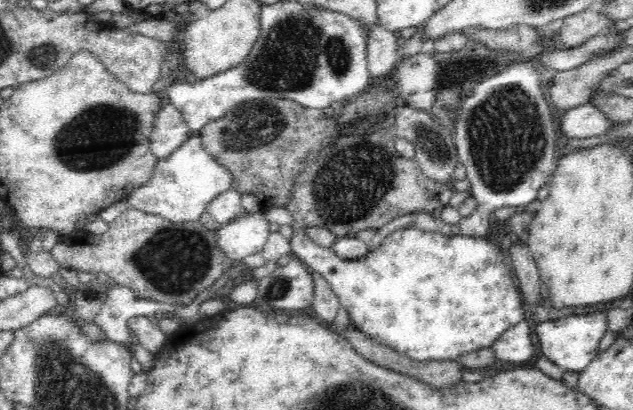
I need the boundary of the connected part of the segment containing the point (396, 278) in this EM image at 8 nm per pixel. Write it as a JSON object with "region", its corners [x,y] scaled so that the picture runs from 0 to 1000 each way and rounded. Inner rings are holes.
{"region":[[[482,556],[479,559],[469,559],[469,566],[464,566],[461,583],[458,585],[458,600],[460,600],[460,615],[461,620],[472,634],[476,634],[480,641],[485,641],[485,649],[494,659],[494,663],[506,666],[515,683],[517,690],[523,698],[526,705],[526,712],[529,712],[531,722],[534,724],[534,732],[537,734],[537,749],[545,754],[548,763],[551,763],[553,776],[553,790],[561,793],[564,802],[569,802],[570,810],[580,812],[583,822],[588,822],[589,829],[599,832],[602,839],[613,841],[618,849],[622,849],[627,859],[632,859],[633,863],[638,863],[640,868],[651,871],[652,878],[662,878],[662,880],[671,880],[671,878],[722,878],[725,868],[731,868],[731,863],[741,863],[741,859],[754,859],[754,854],[760,854],[760,849],[773,849],[779,844],[779,834],[801,805],[801,800],[807,800],[807,795],[814,795],[818,785],[823,785],[823,780],[829,780],[829,761],[826,754],[826,739],[823,737],[823,722],[820,722],[820,700],[814,698],[814,678],[810,678],[810,668],[806,668],[807,661],[810,661],[807,634],[801,620],[801,615],[791,610],[791,605],[787,605],[779,595],[779,590],[771,590],[766,585],[765,578],[741,578],[741,576],[701,576],[695,568],[684,568],[684,566],[670,566],[662,561],[660,556],[632,556],[627,559],[624,566],[618,566],[608,585],[605,585],[605,593],[597,602],[592,605],[589,612],[583,615],[580,624],[575,629],[566,632],[566,634],[543,634],[539,627],[532,627],[532,620],[524,610],[524,605],[510,605],[507,600],[502,600],[501,595],[496,595],[488,578],[485,578]]]}

